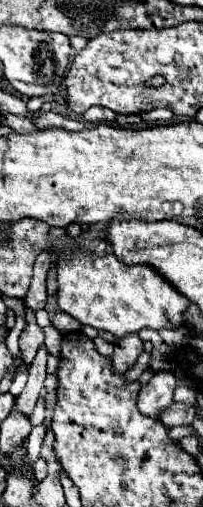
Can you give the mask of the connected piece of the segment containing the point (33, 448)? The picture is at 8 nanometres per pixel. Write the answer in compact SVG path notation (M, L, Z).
M43 424L34 426L26 439L26 445L29 453L29 465L34 465L37 459L39 459L46 431L47 429Z

